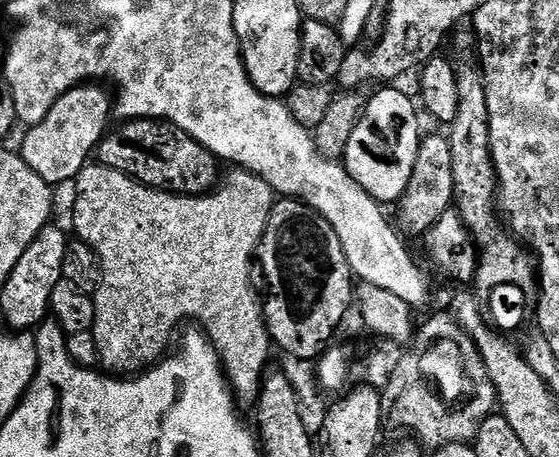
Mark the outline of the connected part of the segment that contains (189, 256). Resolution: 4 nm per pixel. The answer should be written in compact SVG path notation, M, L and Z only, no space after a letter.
M98 162L88 163L86 168L81 169L79 171L78 176L75 177L73 181L73 189L75 188L75 233L74 235L78 237L78 239L82 240L84 244L88 244L89 247L93 249L93 251L97 254L97 258L99 259L99 265L101 266L101 270L103 273L101 274L101 278L99 279L99 286L95 289L93 293L93 299L95 301L95 325L92 326L90 332L95 339L96 342L96 350L98 352L98 363L102 365L104 369L108 373L111 374L139 374L144 370L156 365L160 360L164 359L165 353L168 351L167 343L171 340L171 331L174 330L175 327L178 326L182 320L196 320L198 327L202 329L202 331L207 333L208 340L211 341L212 346L215 348L215 353L219 355L219 362L223 365L223 374L227 377L228 384L231 385L231 394L235 397L236 405L240 409L243 408L251 408L254 409L259 402L259 391L263 389L263 378L265 375L265 371L268 369L267 359L270 358L271 352L273 353L273 341L271 339L271 335L269 334L269 330L267 329L267 323L263 320L263 314L260 308L260 305L257 303L257 296L255 300L255 292L251 289L251 268L253 272L253 257L256 255L259 243L263 241L263 235L265 234L265 226L269 222L269 218L271 217L271 211L273 210L273 206L277 203L277 193L275 189L269 186L269 182L265 182L258 176L257 174L253 174L252 172L247 172L244 168L235 166L230 169L231 173L226 176L225 179L216 187L214 190L202 195L202 196L176 196L174 192L158 192L155 188L146 188L144 184L138 184L136 180L130 180L125 174L121 174L117 170L113 170L112 168L106 168L105 165Z

